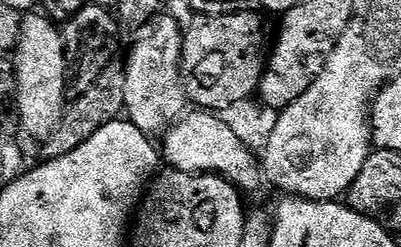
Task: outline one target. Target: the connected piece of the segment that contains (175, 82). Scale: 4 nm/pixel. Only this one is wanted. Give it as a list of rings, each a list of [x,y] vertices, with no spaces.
[[[157,16],[151,22],[149,33],[129,51],[128,62],[122,65],[126,83],[124,113],[134,127],[149,135],[159,134],[175,125],[186,106],[184,91],[180,87],[182,25],[174,18],[164,16]]]

